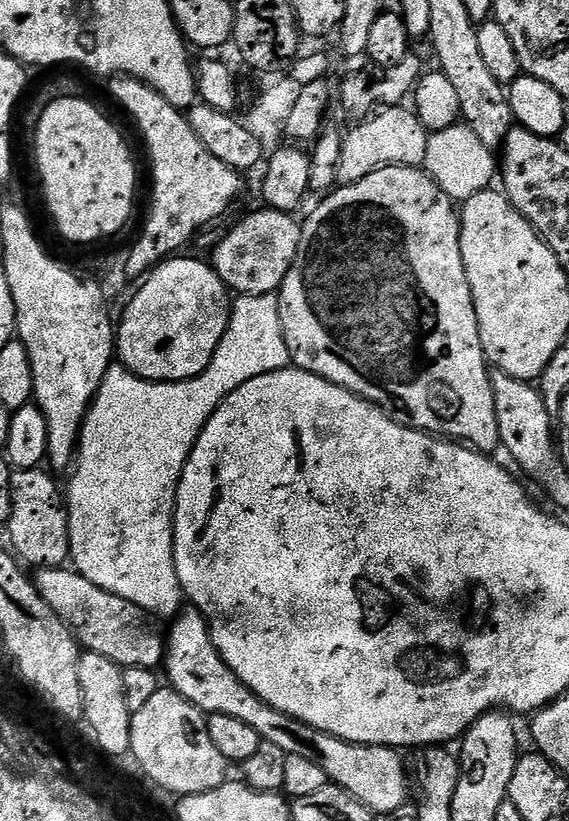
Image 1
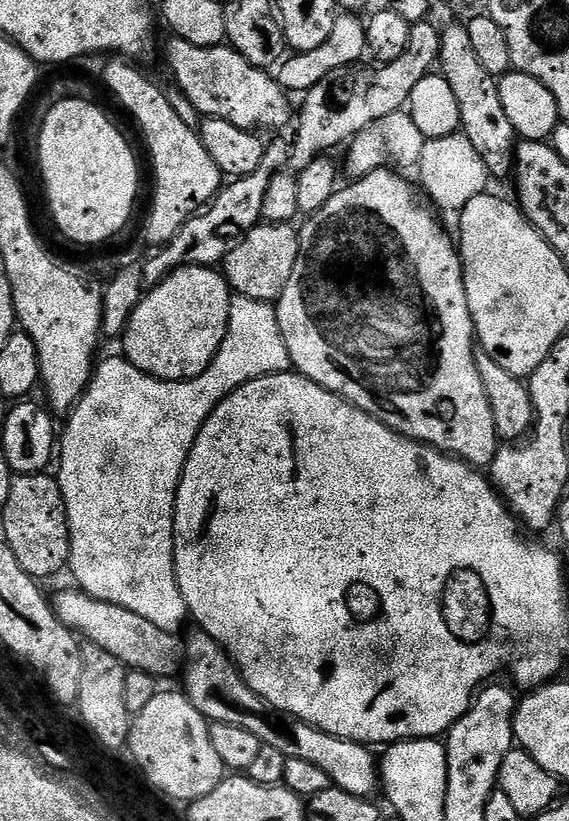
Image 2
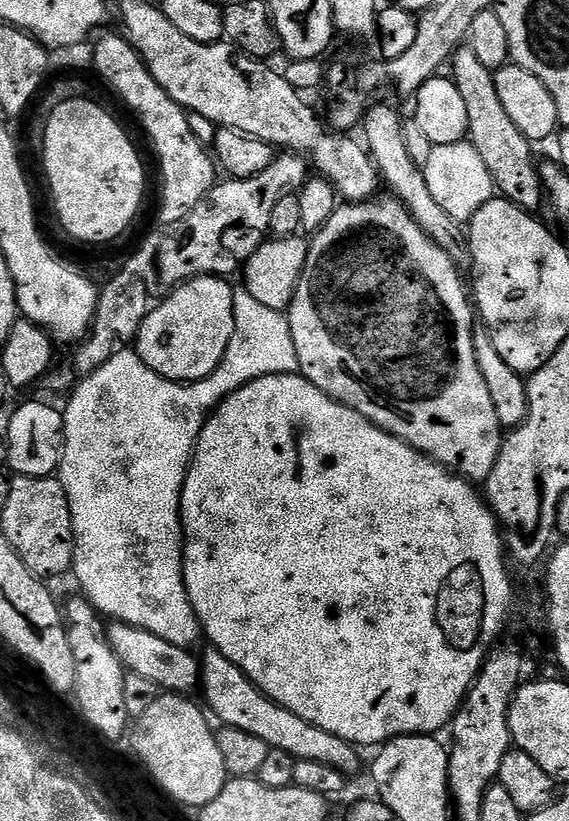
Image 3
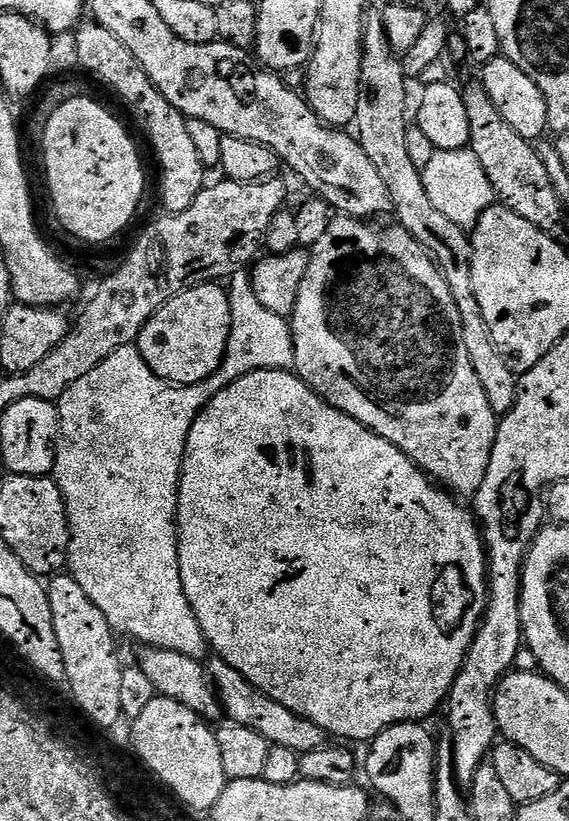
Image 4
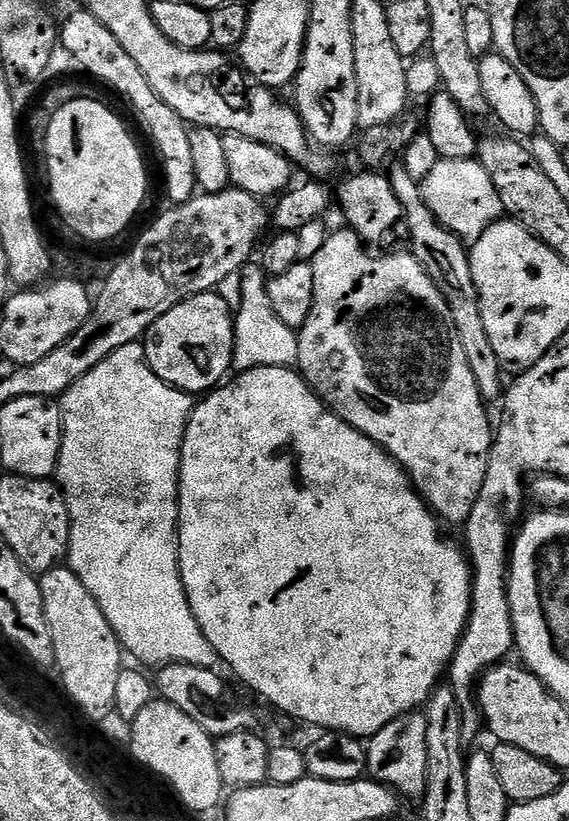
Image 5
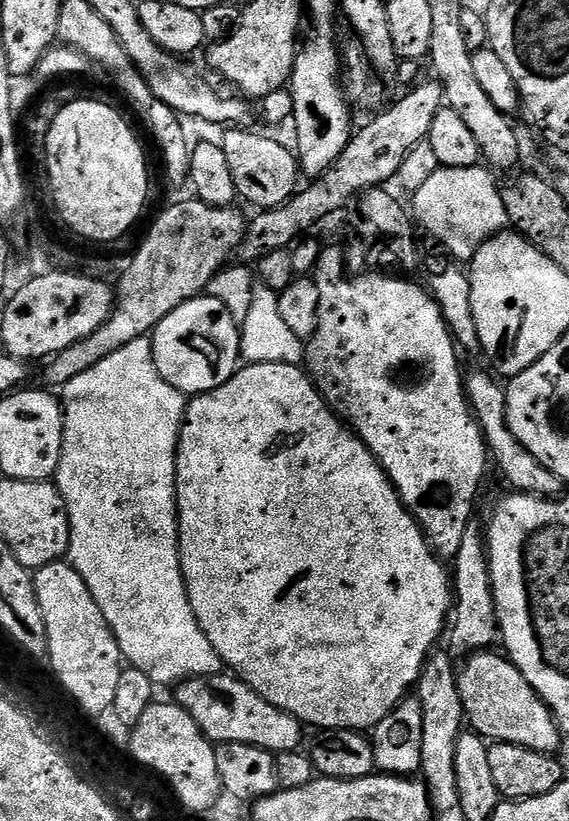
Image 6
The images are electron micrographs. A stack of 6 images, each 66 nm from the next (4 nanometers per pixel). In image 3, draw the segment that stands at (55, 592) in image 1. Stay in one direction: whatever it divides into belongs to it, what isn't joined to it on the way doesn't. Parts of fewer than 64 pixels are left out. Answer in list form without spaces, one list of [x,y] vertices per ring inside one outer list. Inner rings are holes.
[[[121,622],[109,623],[106,631],[114,654],[123,662],[128,672],[143,674],[168,694],[192,694],[195,688],[197,691],[201,687],[201,661],[197,657],[195,660],[189,649],[174,646],[174,642],[152,634],[150,630],[142,630],[138,626]]]

